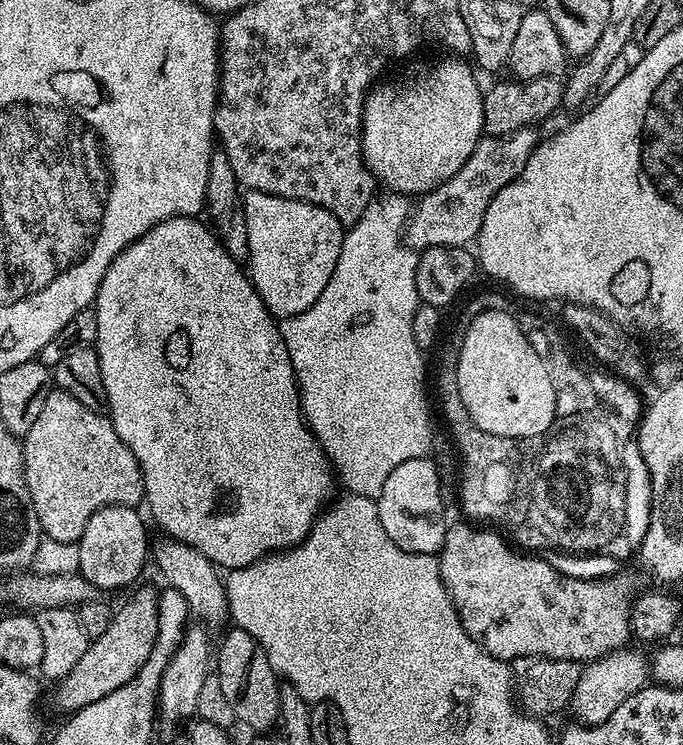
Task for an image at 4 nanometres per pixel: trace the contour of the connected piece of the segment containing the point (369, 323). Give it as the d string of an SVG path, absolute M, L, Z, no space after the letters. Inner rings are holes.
M385 191L377 195L362 210L362 218L358 218L356 224L351 225L344 233L342 250L338 254L338 262L334 266L334 274L330 274L330 282L326 282L326 290L318 294L318 302L310 306L297 316L289 316L279 321L280 333L286 342L286 350L290 354L290 362L294 366L296 385L300 387L300 409L304 412L304 420L308 429L316 435L322 451L328 455L328 461L332 463L335 475L345 484L348 492L359 496L379 497L380 491L386 486L386 478L402 462L410 462L414 458L425 458L432 448L432 416L428 413L428 388L424 385L424 356L425 353L414 342L414 314L422 301L416 285L417 253L404 243L404 226L408 222L410 211L409 197L403 192Z

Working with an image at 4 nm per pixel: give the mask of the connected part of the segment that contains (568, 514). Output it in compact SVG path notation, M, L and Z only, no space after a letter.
M448 366L448 368L442 369L436 384L440 387L440 408L444 411L444 420L448 423L448 432L452 435L452 440L456 443L457 450L460 451L460 508L469 516L465 516L469 521L487 522L489 525L499 526L524 550L540 550L536 548L544 548L543 550L575 554L599 553L603 549L604 541L611 539L618 527L624 527L626 482L624 481L623 462L620 457L622 444L618 439L618 435L610 430L610 426L607 425L605 419L596 414L566 416L557 419L555 425L549 428L547 432L543 432L541 436L527 436L517 440L509 436L495 436L494 434L486 434L486 430L479 428L470 418L470 414L466 414L466 406L462 406L462 398L456 393L455 367Z

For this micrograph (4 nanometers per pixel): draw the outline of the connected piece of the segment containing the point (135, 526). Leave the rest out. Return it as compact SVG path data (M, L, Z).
M111 504L102 510L98 510L90 518L90 522L86 522L86 530L82 530L82 538L78 541L80 549L78 550L78 569L79 575L86 578L86 582L90 582L93 589L104 592L112 592L115 588L124 588L127 584L135 585L136 579L140 576L140 571L144 568L144 563L150 560L150 540L148 544L148 528L144 525L142 517L136 513L135 507L127 504Z

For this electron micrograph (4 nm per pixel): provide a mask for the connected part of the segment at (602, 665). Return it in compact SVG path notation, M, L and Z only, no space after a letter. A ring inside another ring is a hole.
M632 646L619 648L616 652L606 654L597 660L587 661L581 667L578 687L572 695L570 712L573 712L575 719L582 724L601 724L626 702L638 690L646 687L650 680L650 660L647 655L635 652Z

